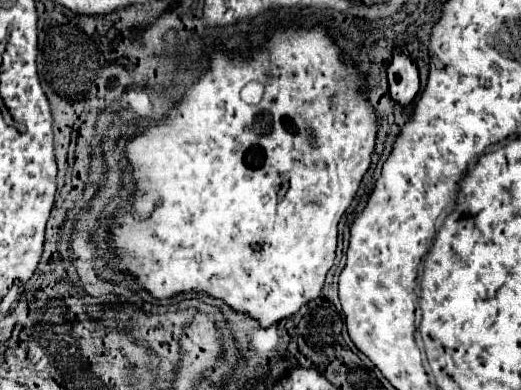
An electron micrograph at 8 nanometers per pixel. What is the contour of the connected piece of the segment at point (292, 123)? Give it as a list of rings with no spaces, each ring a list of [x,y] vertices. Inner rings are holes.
[[[325,25],[281,27],[269,38],[269,44],[265,50],[253,54],[249,60],[241,60],[237,56],[225,56],[221,52],[215,52],[211,56],[211,68],[207,74],[203,74],[189,90],[175,112],[179,118],[167,120],[163,126],[162,121],[148,125],[142,131],[136,132],[127,144],[127,156],[133,166],[133,176],[137,180],[137,196],[133,206],[127,206],[121,218],[117,220],[117,226],[111,230],[111,246],[115,248],[115,254],[121,256],[117,266],[121,270],[133,272],[141,286],[153,296],[153,298],[171,298],[181,292],[199,290],[207,292],[215,298],[221,298],[225,304],[229,304],[237,312],[245,312],[261,322],[263,328],[293,316],[301,306],[315,300],[321,294],[325,274],[331,270],[335,262],[335,248],[337,248],[337,234],[339,234],[339,220],[345,214],[345,210],[351,206],[351,202],[357,196],[361,178],[369,170],[371,164],[371,152],[375,146],[375,114],[365,96],[359,92],[361,80],[357,76],[357,70],[349,64],[345,64],[339,56],[339,48],[333,44],[332,36]],[[257,80],[265,84],[265,94],[259,104],[245,104],[239,96],[241,88]]]

